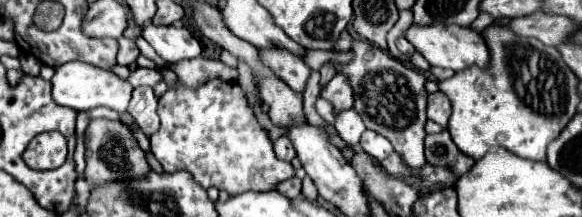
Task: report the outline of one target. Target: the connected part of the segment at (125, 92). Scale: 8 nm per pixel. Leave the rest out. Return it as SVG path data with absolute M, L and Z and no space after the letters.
M68 62L68 64L60 66L52 78L52 96L58 104L74 108L76 112L106 106L106 108L112 108L120 114L126 114L128 102L132 96L132 86L126 80L118 78L114 72L100 70L100 68L88 66L84 62Z

